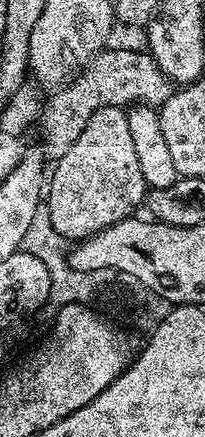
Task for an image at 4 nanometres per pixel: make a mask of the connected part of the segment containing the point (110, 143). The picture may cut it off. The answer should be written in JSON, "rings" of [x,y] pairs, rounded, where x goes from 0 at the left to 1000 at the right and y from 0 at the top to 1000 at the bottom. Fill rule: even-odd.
{"rings":[[[488,247],[478,261],[420,279],[420,297],[380,307],[380,318],[322,352],[273,368],[273,387],[224,421],[224,474],[244,490],[244,508],[298,545],[332,554],[385,554],[424,540],[517,526],[517,517],[556,517],[556,508],[595,508],[649,492],[663,474],[712,458],[712,423],[693,407],[693,387],[673,380],[673,352],[654,346],[654,325],[634,309],[634,279],[620,254],[600,247]]]}

